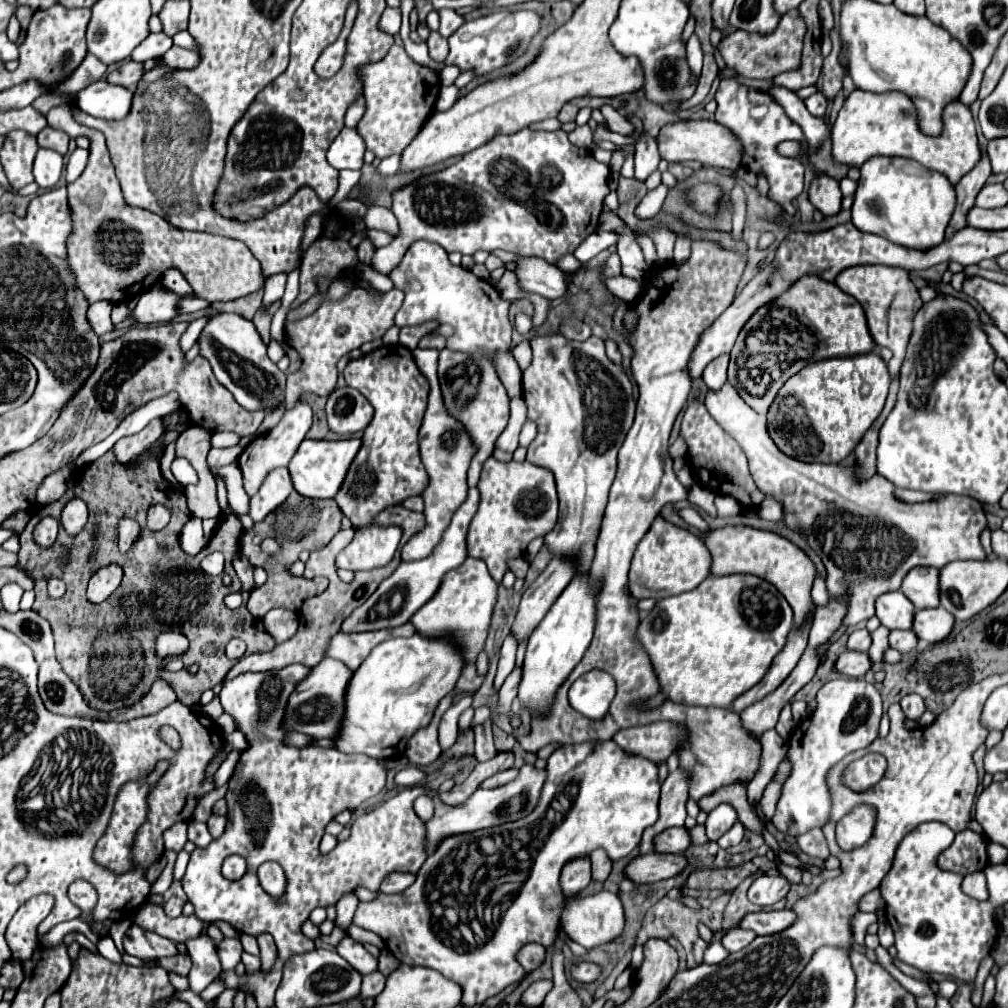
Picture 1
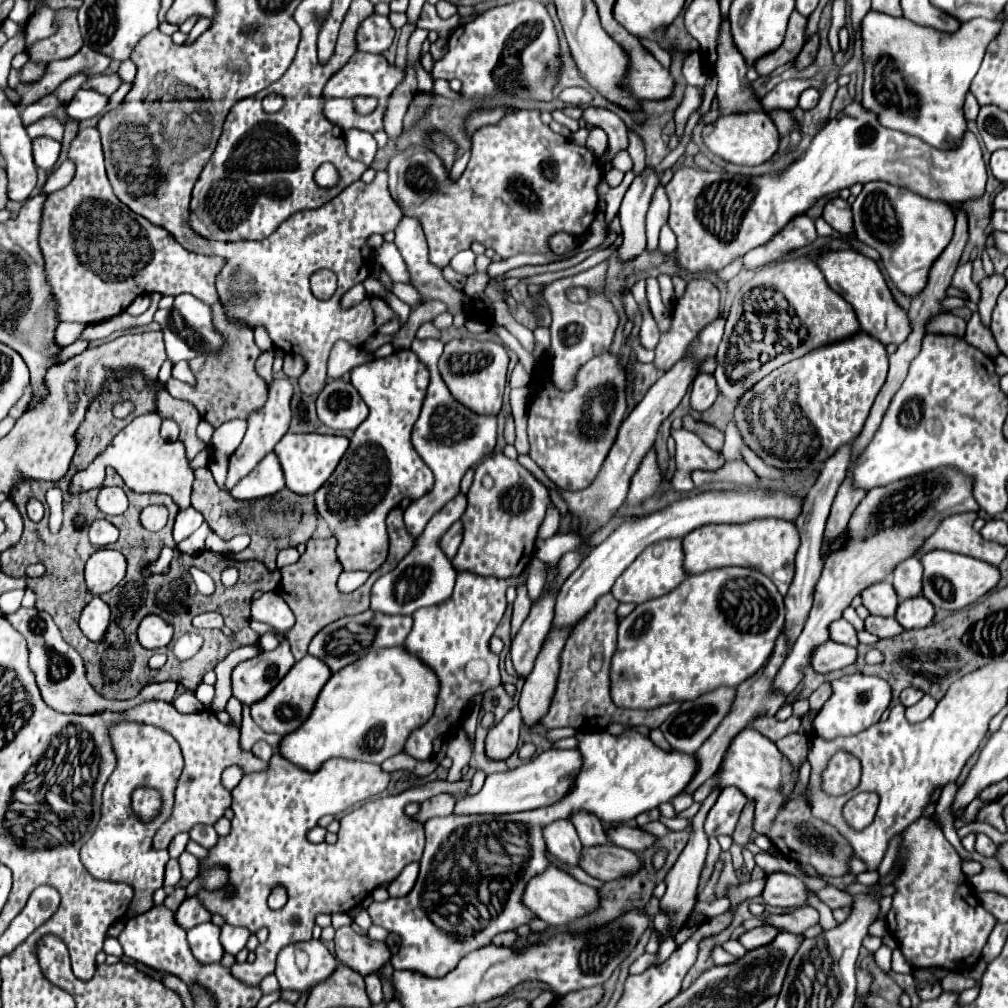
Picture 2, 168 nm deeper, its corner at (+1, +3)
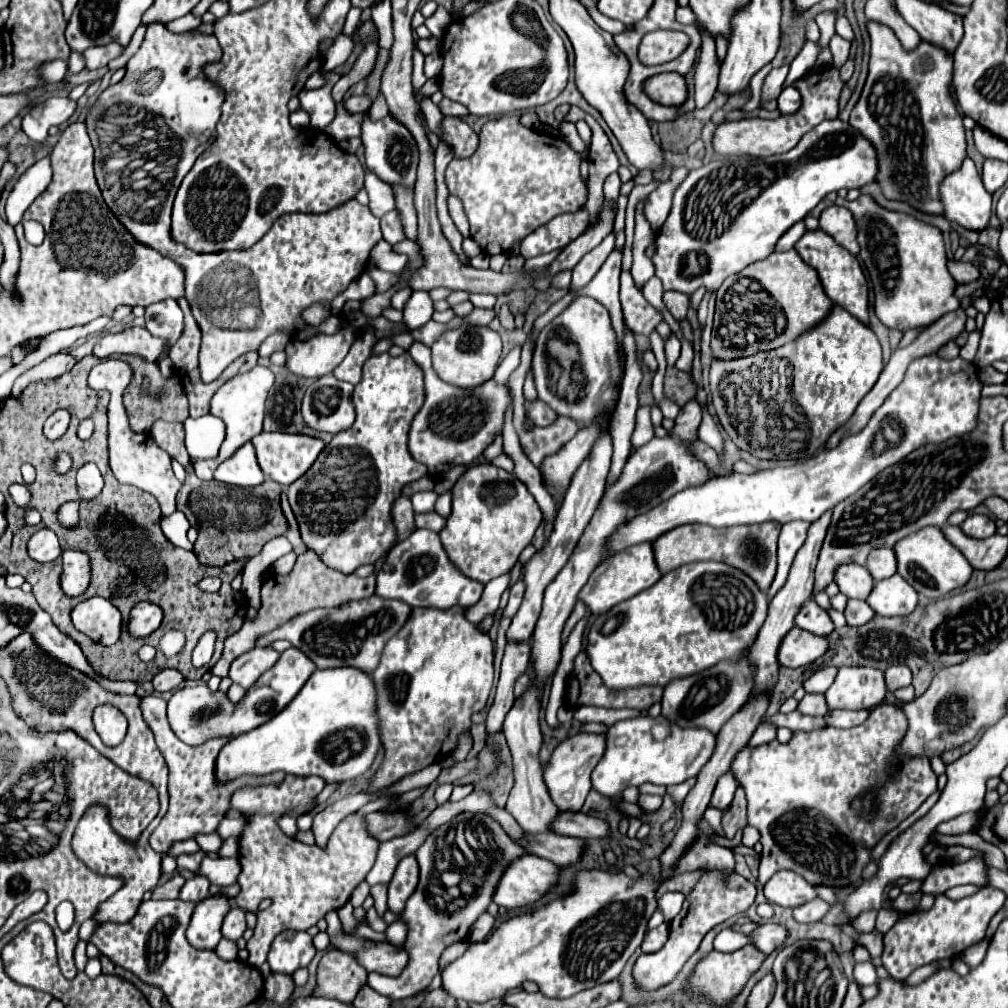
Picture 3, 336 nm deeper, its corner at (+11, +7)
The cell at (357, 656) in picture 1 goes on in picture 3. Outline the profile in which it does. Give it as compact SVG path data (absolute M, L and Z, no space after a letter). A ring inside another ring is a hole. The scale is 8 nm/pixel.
M370 596L364 600L354 600L336 608L318 608L306 612L286 622L282 628L258 638L258 646L268 646L274 640L288 640L294 648L302 650L318 668L338 668L354 666L372 672L378 666L378 656L390 636L394 636L410 614L410 606L400 600L382 600L380 596Z

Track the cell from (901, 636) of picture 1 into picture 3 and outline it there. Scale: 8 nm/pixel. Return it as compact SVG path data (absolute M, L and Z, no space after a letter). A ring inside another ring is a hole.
M848 600L844 614L846 614L846 620L850 626L864 626L876 616L876 612L862 600Z

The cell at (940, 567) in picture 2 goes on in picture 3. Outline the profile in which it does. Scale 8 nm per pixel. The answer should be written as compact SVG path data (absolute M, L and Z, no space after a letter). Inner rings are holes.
M924 528L922 532L916 532L914 536L906 536L898 548L894 548L898 556L898 574L920 594L930 600L944 598L946 594L962 588L972 578L972 564L962 556L960 550L956 550L938 528Z

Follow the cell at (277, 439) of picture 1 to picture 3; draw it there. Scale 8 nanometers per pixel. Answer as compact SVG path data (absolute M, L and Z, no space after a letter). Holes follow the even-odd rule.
M256 366L254 370L246 372L246 374L240 374L236 378L232 378L230 382L226 382L212 398L212 404L210 404L210 412L214 416L220 416L224 422L226 422L226 440L220 448L220 454L212 460L204 460L204 462L194 462L194 470L196 470L196 476L204 482L208 482L216 468L228 460L240 446L244 446L246 442L250 442L256 434L262 432L262 422L264 422L264 402L268 398L268 392L270 388L274 386L274 374L270 368L264 368L264 366Z

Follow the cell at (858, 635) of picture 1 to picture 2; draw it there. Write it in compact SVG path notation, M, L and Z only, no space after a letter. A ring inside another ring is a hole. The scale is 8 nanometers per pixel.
M844 618L832 622L832 628L828 628L830 640L840 642L840 644L848 644L848 646L858 646L858 638L856 638L856 630L850 622L846 622Z

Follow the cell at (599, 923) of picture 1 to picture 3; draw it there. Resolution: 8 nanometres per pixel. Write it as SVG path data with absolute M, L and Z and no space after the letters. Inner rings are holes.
M526 854L522 860L516 860L514 864L510 864L510 868L504 872L502 884L498 884L498 890L494 892L494 902L510 910L530 906L540 898L544 898L552 890L552 886L556 886L558 878L560 878L560 868L554 862L540 856Z

